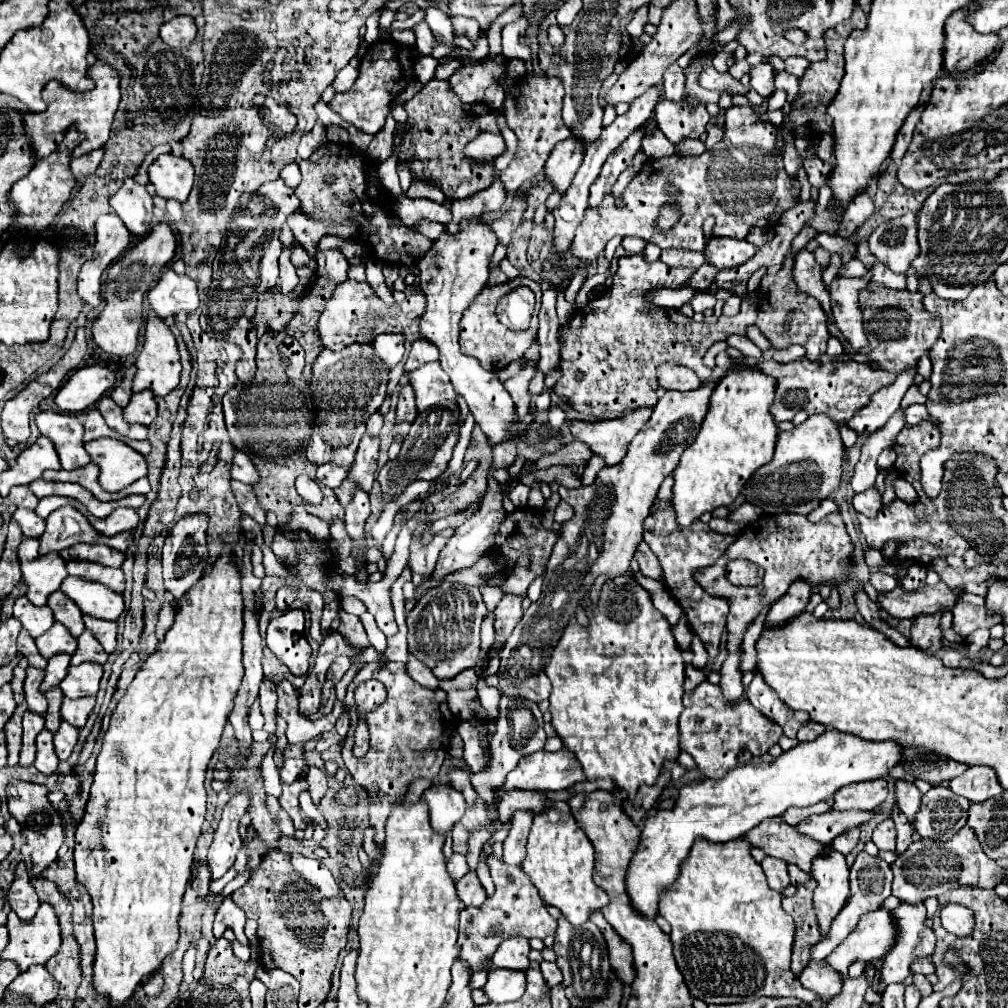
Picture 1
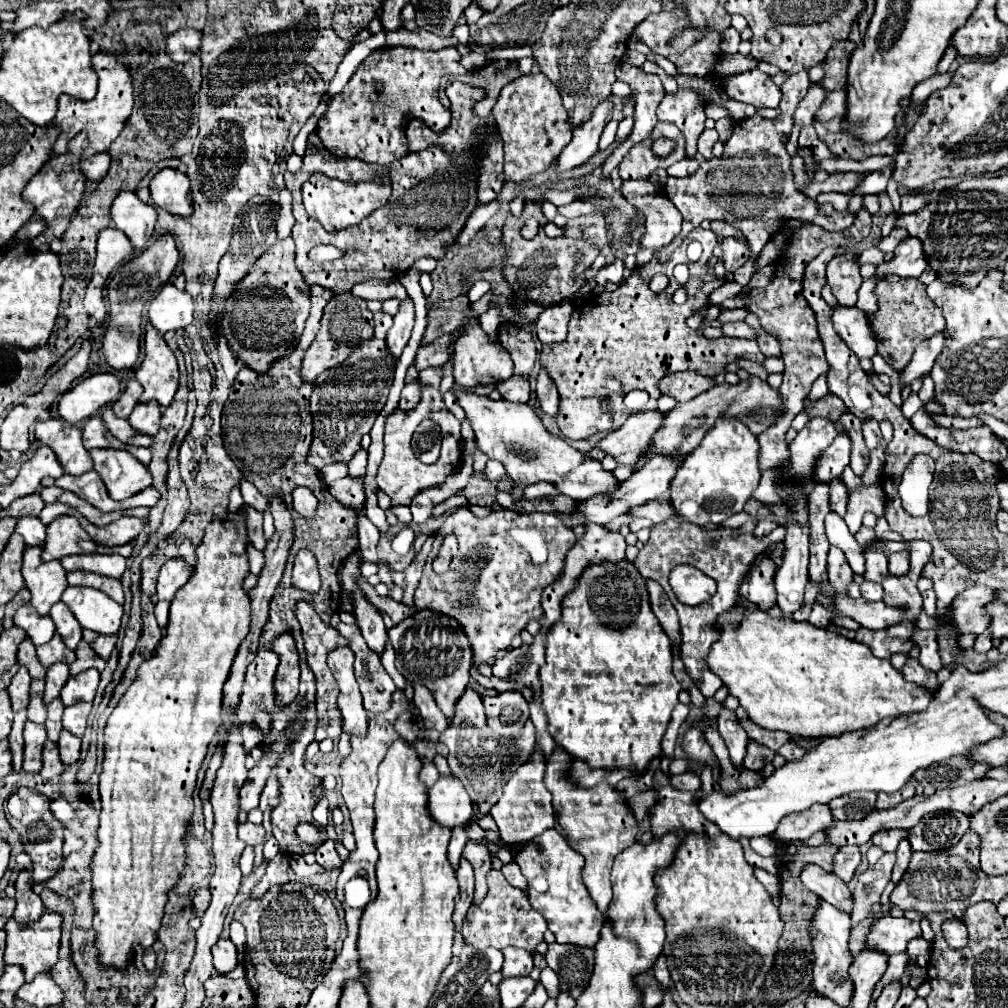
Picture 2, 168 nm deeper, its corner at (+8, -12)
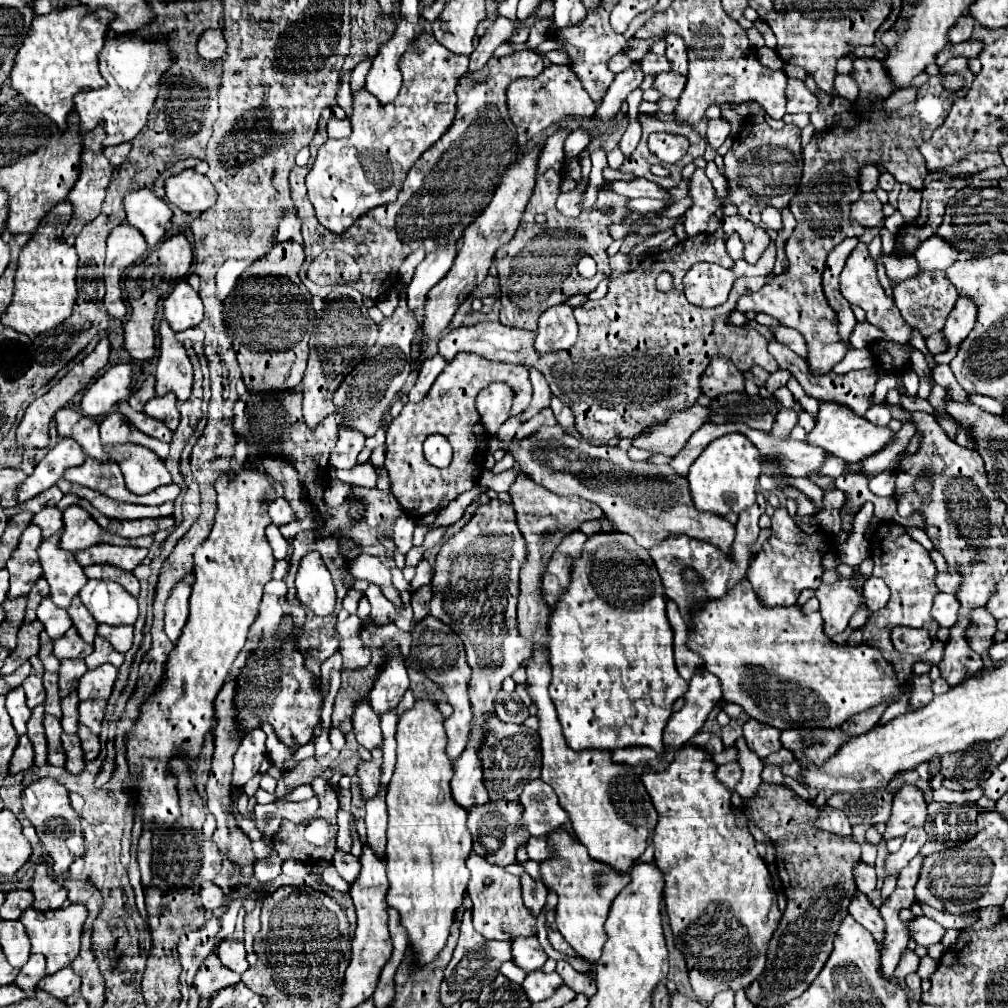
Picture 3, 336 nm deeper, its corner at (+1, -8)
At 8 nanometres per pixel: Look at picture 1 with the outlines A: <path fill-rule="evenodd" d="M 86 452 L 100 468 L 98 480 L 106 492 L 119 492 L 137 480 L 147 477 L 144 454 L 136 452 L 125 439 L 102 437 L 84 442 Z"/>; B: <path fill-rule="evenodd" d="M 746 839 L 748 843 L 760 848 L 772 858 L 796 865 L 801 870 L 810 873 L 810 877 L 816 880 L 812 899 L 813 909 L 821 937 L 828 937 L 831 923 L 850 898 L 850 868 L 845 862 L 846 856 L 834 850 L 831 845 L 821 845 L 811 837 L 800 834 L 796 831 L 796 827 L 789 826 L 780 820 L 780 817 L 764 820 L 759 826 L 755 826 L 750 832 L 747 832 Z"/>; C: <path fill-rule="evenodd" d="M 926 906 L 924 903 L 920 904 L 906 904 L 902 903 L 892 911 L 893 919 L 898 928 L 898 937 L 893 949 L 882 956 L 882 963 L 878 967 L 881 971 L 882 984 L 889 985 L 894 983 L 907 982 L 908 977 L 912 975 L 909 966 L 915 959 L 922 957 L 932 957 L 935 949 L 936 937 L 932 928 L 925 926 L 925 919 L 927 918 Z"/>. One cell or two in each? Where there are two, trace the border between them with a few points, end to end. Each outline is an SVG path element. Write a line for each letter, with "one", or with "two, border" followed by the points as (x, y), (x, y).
A: one
B: two, border (828, 845), (827, 852), (817, 856), (811, 862), (810, 873)
C: one

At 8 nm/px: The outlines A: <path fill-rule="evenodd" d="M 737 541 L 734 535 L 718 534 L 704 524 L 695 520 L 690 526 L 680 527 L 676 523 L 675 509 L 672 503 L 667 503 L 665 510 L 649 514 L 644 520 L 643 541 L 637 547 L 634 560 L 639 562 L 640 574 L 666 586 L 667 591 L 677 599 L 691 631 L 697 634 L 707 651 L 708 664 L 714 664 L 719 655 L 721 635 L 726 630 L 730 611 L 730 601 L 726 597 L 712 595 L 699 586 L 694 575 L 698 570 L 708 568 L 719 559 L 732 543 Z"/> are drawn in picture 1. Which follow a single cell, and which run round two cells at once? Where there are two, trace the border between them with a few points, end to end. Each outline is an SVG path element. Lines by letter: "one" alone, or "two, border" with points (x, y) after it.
A: two, border (644, 540), (658, 560), (662, 570), (663, 583)

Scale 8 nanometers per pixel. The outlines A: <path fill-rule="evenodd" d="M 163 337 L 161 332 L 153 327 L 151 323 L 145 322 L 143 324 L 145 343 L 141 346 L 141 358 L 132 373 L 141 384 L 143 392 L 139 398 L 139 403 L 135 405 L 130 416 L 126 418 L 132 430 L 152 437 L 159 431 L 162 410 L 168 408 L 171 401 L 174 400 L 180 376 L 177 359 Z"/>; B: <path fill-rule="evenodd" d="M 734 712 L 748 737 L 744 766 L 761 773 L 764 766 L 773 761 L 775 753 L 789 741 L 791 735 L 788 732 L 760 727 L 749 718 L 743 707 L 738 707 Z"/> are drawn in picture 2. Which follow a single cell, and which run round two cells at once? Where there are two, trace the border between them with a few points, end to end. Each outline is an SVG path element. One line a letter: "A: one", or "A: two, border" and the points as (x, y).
A: two, border (139, 403), (154, 399), (161, 410)
B: two, border (748, 739), (752, 738), (759, 743), (765, 744), (774, 753)

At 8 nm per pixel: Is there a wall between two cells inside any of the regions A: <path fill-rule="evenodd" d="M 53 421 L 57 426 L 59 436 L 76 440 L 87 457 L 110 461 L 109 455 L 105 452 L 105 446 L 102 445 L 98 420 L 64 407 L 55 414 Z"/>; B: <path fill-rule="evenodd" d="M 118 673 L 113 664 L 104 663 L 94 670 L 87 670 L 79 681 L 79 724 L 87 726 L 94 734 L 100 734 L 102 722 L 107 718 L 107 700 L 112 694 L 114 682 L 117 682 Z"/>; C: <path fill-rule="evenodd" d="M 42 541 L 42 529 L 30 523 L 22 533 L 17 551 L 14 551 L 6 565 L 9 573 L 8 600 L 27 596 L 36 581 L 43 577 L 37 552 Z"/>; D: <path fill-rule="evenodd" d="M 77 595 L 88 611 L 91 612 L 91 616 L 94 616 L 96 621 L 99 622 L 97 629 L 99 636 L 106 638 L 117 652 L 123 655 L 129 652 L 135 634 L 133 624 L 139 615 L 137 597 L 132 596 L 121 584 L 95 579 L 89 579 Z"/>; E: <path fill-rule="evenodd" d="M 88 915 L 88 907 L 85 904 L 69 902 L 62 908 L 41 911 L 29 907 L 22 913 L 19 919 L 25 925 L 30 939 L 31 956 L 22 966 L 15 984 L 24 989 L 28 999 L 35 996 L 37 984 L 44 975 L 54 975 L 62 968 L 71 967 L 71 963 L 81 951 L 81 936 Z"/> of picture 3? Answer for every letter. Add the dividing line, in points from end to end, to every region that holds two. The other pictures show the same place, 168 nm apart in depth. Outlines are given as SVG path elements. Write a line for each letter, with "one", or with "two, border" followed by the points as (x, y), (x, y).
A: one
B: two, border (81, 701), (92, 698), (103, 698), (106, 701)
C: one
D: two, border (99, 624), (116, 625), (132, 625)
E: two, border (31, 953), (41, 953), (43, 955), (45, 959), (44, 971), (46, 974)

